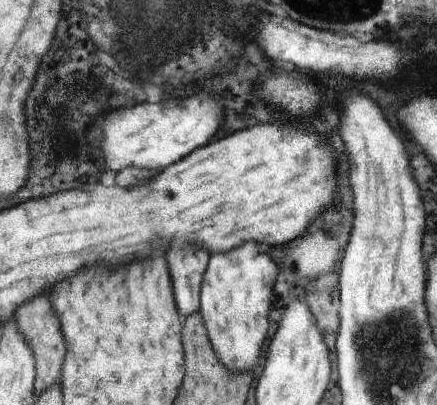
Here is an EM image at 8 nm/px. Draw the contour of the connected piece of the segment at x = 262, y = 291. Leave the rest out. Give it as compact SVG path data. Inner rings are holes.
M254 241L209 257L208 270L201 284L199 313L220 362L230 372L252 372L266 340L268 312L278 266L264 252L260 252L258 243Z

